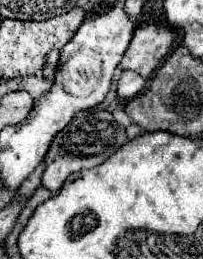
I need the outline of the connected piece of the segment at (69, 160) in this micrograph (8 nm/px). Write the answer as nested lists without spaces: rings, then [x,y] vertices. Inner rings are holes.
[[[98,109],[82,111],[80,115],[76,115],[64,127],[64,131],[60,131],[54,137],[54,141],[52,141],[52,145],[50,145],[48,153],[46,153],[46,159],[44,159],[46,161],[46,171],[42,175],[42,185],[56,195],[70,173],[76,173],[80,169],[92,169],[92,167],[104,163],[126,141],[128,139],[126,139],[124,127],[120,127],[112,119],[112,113],[110,111],[98,111]]]

